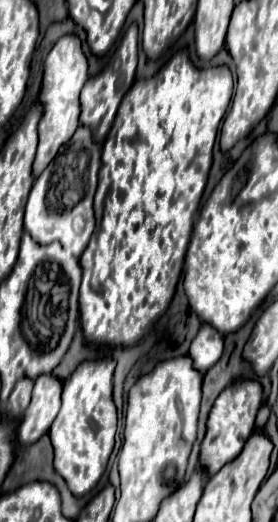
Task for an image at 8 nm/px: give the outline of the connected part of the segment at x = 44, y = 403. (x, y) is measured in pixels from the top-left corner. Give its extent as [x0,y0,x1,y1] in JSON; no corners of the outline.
[17,376,63,446]

